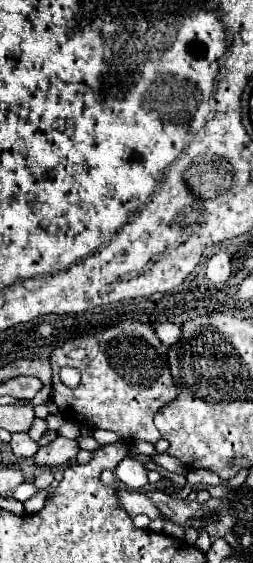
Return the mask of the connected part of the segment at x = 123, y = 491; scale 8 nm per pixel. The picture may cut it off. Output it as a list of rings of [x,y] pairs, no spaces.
[[[120,488],[116,490],[116,496],[120,500],[120,506],[134,518],[138,514],[146,514],[150,516],[150,520],[156,520],[158,516],[162,516],[156,506],[152,506],[152,502],[148,502],[148,496],[144,496],[138,490],[128,490],[128,488]]]

